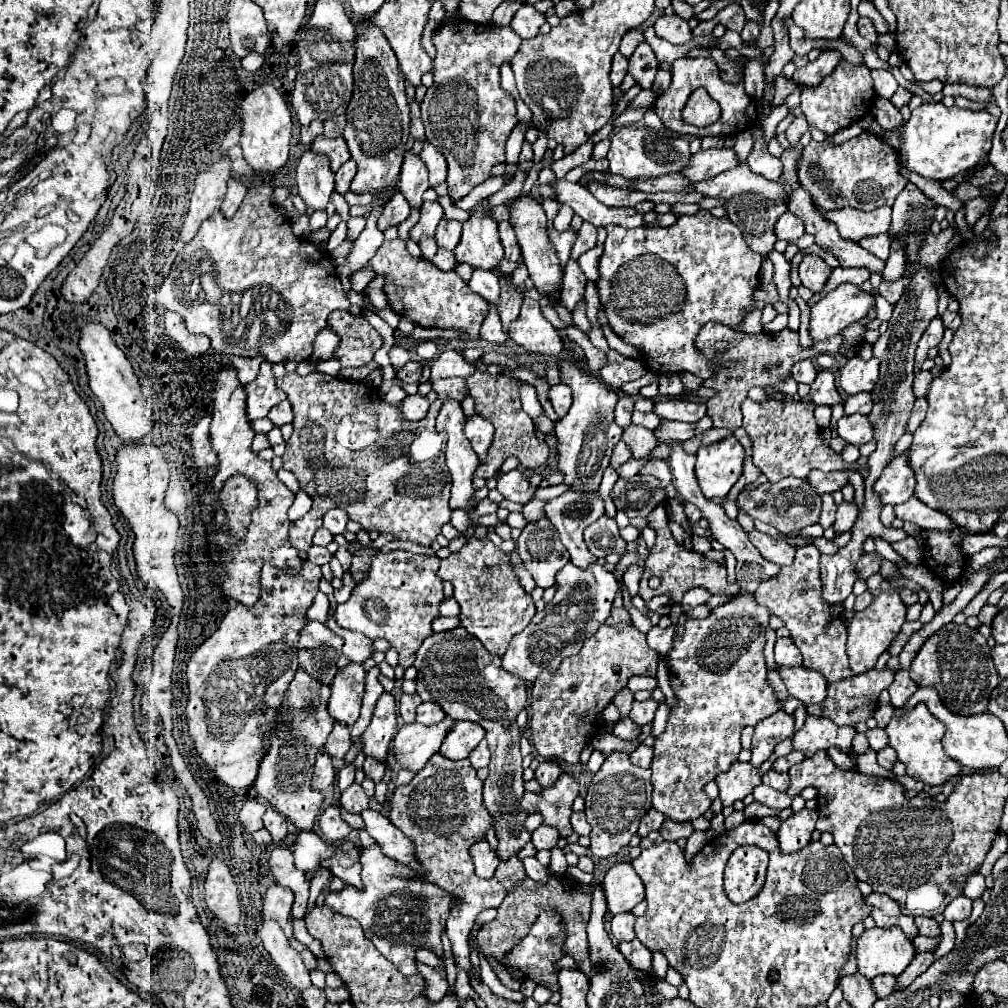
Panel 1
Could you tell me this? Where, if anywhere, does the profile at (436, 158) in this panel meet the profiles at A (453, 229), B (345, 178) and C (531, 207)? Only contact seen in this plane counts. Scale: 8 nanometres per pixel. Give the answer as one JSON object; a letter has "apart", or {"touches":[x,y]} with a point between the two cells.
{"A":"apart","B":"apart","C":"apart"}

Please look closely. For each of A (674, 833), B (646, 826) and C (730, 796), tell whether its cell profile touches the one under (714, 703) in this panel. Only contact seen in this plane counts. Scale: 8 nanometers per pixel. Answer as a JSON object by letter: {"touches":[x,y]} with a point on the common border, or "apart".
{"A":{"touches":[678,821]},"B":{"touches":[659,811]},"C":{"touches":[724,771]}}

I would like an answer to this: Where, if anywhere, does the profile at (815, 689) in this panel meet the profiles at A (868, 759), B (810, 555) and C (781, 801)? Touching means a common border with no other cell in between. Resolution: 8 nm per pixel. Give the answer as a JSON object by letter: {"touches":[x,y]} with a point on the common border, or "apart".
{"A":"apart","B":{"touches":[817,671]},"C":"apart"}

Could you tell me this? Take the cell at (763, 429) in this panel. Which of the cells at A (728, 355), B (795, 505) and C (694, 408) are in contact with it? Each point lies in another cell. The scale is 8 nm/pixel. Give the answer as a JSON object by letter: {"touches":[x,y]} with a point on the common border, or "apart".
{"A":{"touches":[741,411]},"B":{"touches":[786,477]},"C":"apart"}

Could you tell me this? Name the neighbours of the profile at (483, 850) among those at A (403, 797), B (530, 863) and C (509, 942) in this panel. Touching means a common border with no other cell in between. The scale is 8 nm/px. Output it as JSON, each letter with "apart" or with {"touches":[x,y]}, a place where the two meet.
{"A":{"touches":[473,864]},"B":"apart","C":{"touches":[495,868]}}

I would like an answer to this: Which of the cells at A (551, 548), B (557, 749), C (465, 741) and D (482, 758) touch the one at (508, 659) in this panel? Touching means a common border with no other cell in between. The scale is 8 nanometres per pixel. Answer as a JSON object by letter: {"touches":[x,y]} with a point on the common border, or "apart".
{"A":{"touches":[558,571]},"B":{"touches":[568,656]},"C":"apart","D":"apart"}

